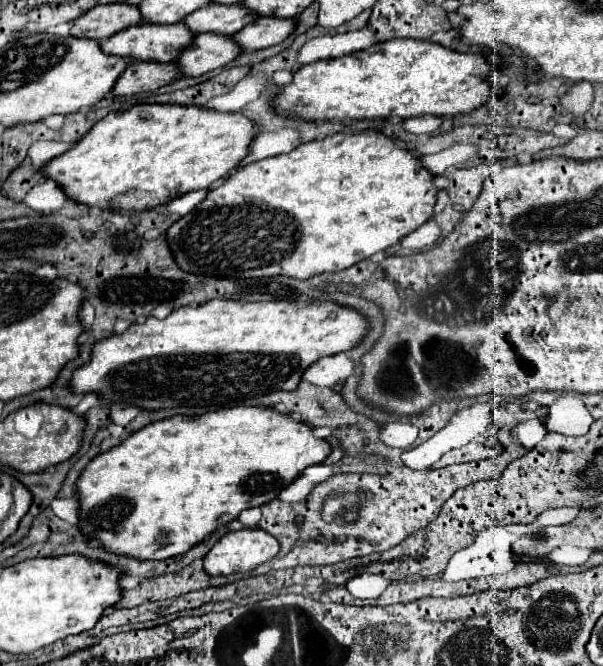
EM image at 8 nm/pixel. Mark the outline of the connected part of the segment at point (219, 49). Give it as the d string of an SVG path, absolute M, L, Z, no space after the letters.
M199 34L195 42L181 52L177 58L185 76L201 76L209 70L223 68L231 64L237 56L241 56L241 46L233 40L233 36L225 34Z

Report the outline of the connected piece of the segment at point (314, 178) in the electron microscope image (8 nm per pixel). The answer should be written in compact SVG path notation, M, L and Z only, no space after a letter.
M369 128L369 130L363 130L363 132L351 132L351 134L339 132L339 134L333 134L329 138L317 140L317 142L301 144L299 148L291 150L289 154L279 154L279 156L273 156L273 158L265 158L265 160L247 164L245 168L239 168L239 170L231 172L231 176L221 186L209 190L207 198L193 212L189 212L181 220L177 220L169 228L167 236L169 236L169 244L173 248L175 260L177 260L177 264L185 272L203 274L203 276L205 274L207 276L223 276L223 278L291 276L291 278L305 280L309 276L323 274L323 272L337 272L337 270L341 272L341 270L347 270L353 264L359 264L361 260L367 260L367 258L371 258L377 252L389 250L401 238L405 238L407 234L411 234L413 230L417 230L419 226L423 226L433 216L433 208L437 204L437 194L441 192L441 188L437 188L433 184L433 178L435 178L435 174L431 174L427 168L423 168L419 156L415 156L407 148L397 146L391 136L385 136L377 128Z

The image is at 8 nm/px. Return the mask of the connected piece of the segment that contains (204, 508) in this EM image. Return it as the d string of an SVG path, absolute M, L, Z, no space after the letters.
M235 406L235 408L207 412L203 416L181 416L181 414L177 414L177 416L171 416L171 418L165 418L165 420L159 420L159 422L153 422L153 424L141 428L131 438L123 440L119 446L103 452L103 454L99 454L97 458L93 458L87 464L87 468L83 470L83 474L77 480L77 492L79 492L79 502L81 502L79 528L81 528L81 532L85 536L95 536L103 544L103 548L109 550L109 552L127 554L127 556L133 556L133 558L139 558L139 560L167 560L167 558L179 556L179 554L187 552L189 548L193 548L195 544L203 542L203 538L207 534L211 534L215 528L237 520L237 516L243 510L273 502L283 488L287 488L289 484L293 484L301 476L301 472L305 468L321 464L329 454L331 454L329 442L321 440L321 438L315 438L309 424L305 424L303 420L295 420L289 414L281 414L281 412L273 410L273 408Z

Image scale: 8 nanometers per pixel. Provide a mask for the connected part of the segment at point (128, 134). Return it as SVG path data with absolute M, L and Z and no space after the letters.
M137 104L123 112L109 112L71 150L43 166L43 172L61 184L67 196L89 204L91 208L149 210L167 204L167 200L209 188L213 182L223 180L241 164L243 158L249 156L255 136L255 122L241 112L217 112L203 106Z

